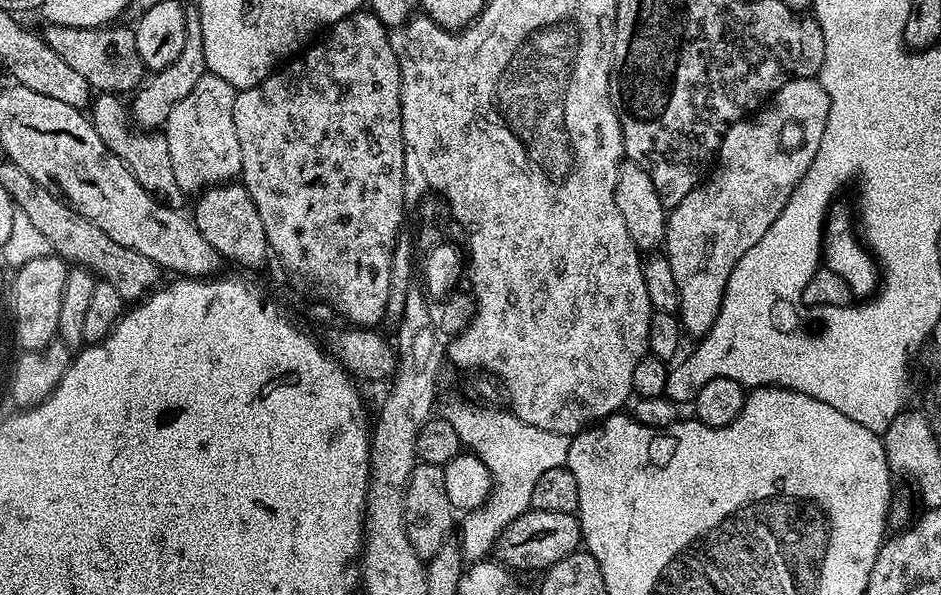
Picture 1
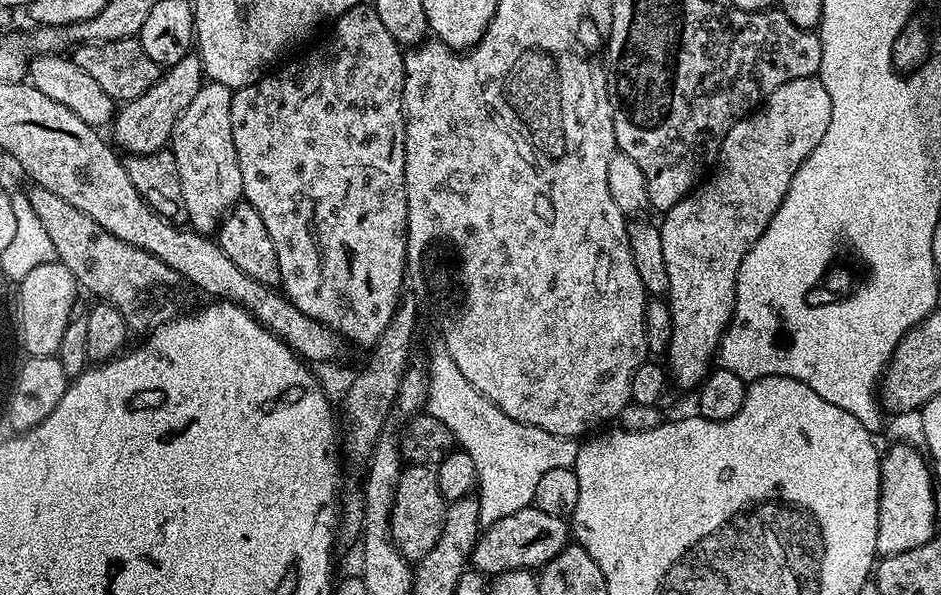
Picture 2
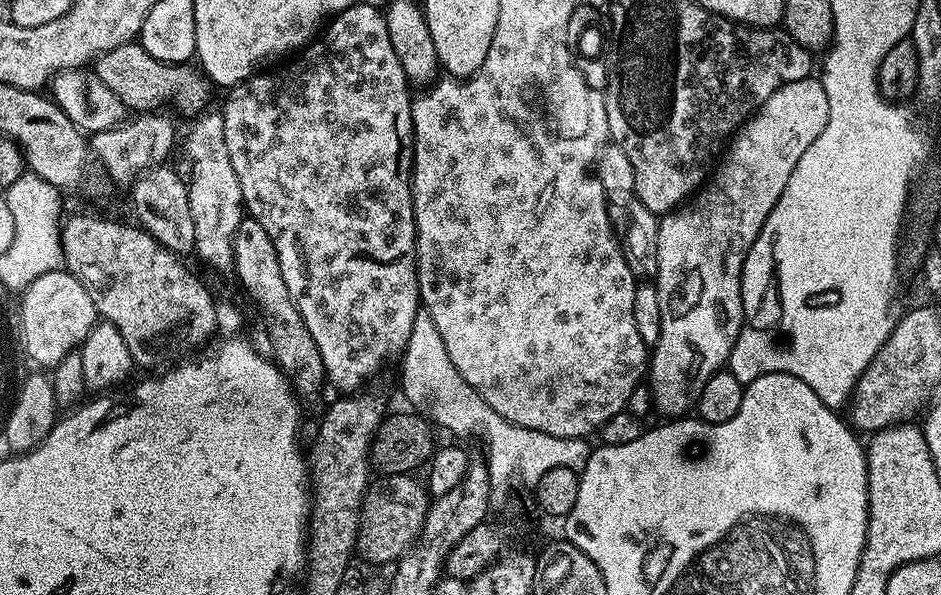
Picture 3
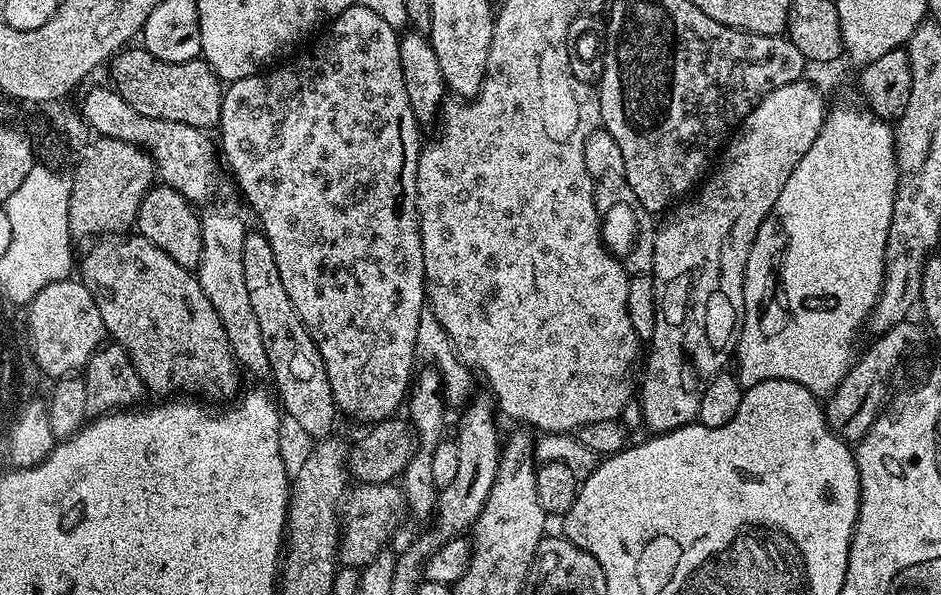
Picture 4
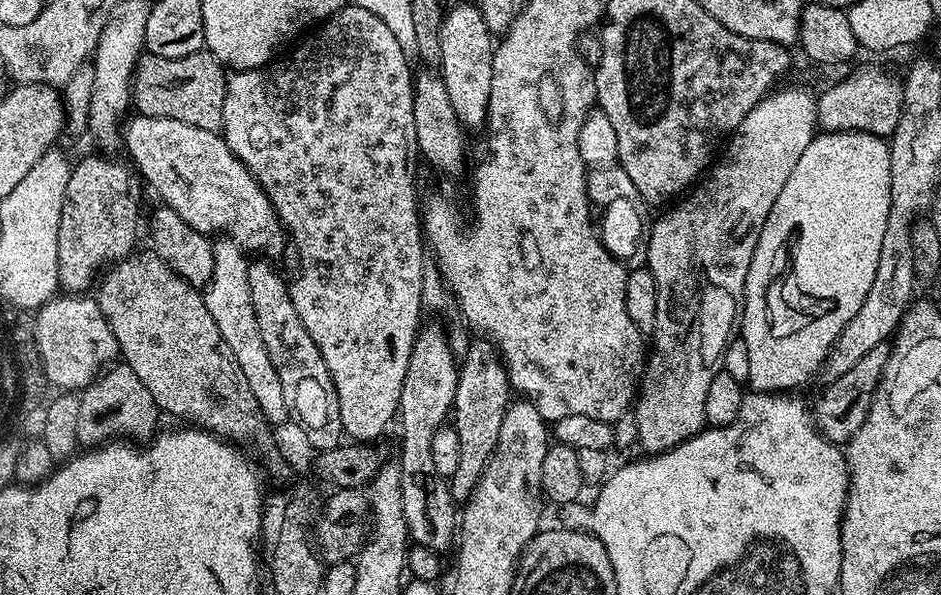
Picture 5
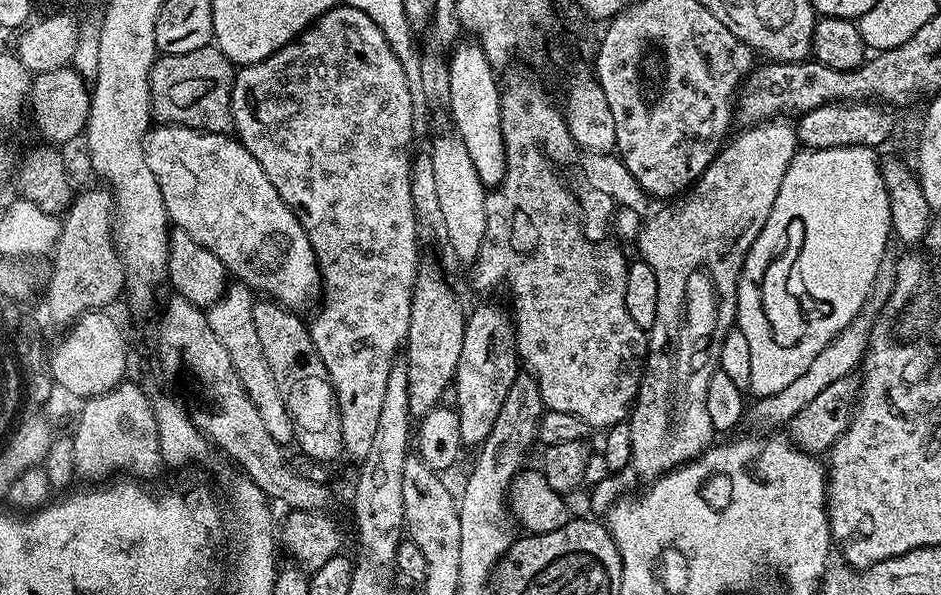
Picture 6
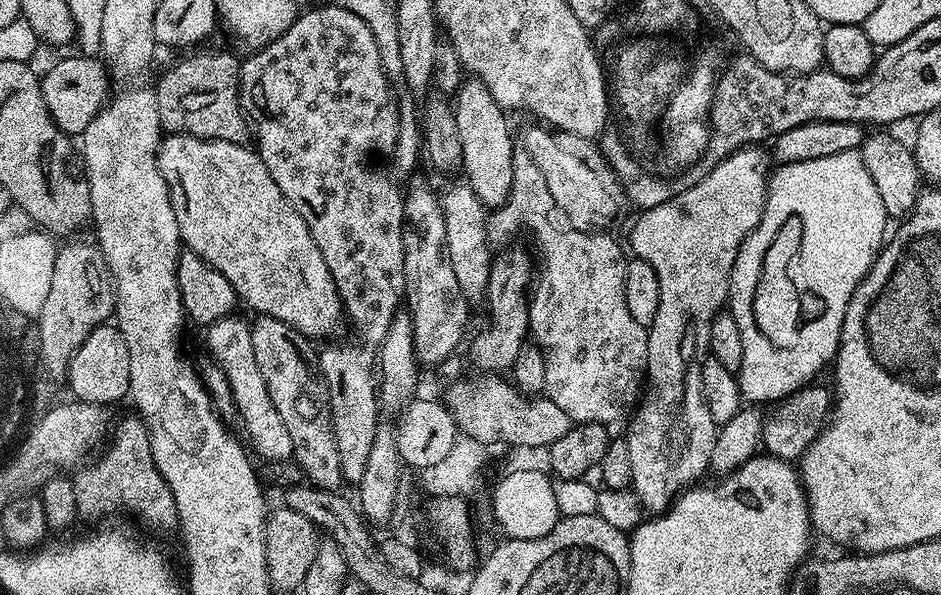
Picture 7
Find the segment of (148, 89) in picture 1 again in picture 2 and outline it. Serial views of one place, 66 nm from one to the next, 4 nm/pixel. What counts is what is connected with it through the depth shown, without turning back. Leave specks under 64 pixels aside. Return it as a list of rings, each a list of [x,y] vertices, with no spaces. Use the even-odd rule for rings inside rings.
[[[199,55],[183,56],[177,64],[171,65],[160,77],[158,82],[146,90],[146,94],[138,94],[138,98],[123,101],[111,121],[111,139],[121,153],[141,156],[151,152],[159,152],[169,147],[172,131],[186,106],[198,94],[200,85],[205,83],[204,64]]]

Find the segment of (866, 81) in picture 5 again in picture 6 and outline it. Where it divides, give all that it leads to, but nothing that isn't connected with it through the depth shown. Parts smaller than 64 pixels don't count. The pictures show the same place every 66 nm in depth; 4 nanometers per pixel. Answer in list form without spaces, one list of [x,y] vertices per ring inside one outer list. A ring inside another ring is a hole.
[[[837,102],[834,104],[823,104],[814,110],[803,113],[795,121],[797,141],[805,149],[811,150],[817,148],[824,150],[826,148],[841,148],[842,146],[862,146],[863,148],[879,149],[879,144],[884,144],[892,136],[892,131],[896,128],[896,116],[891,107],[885,106],[880,102]]]

